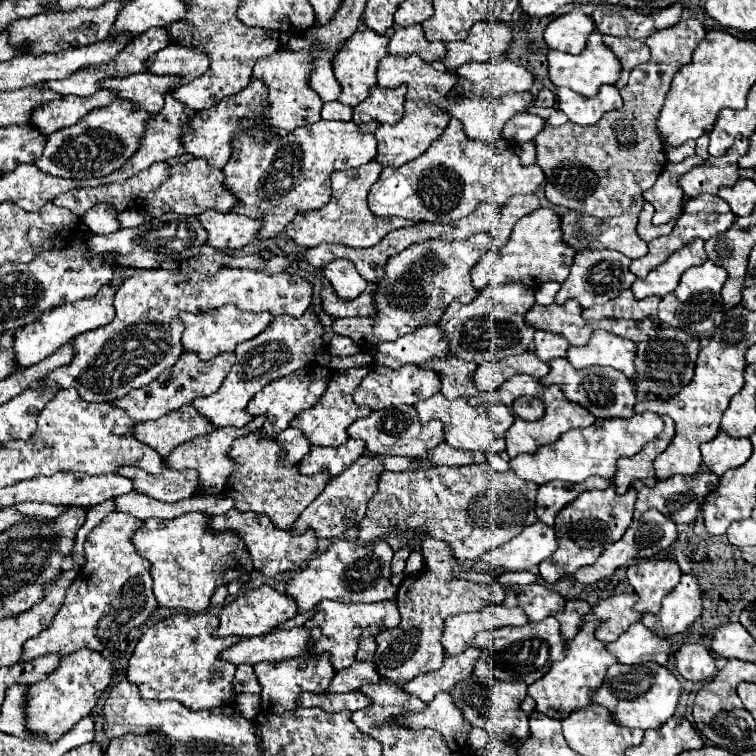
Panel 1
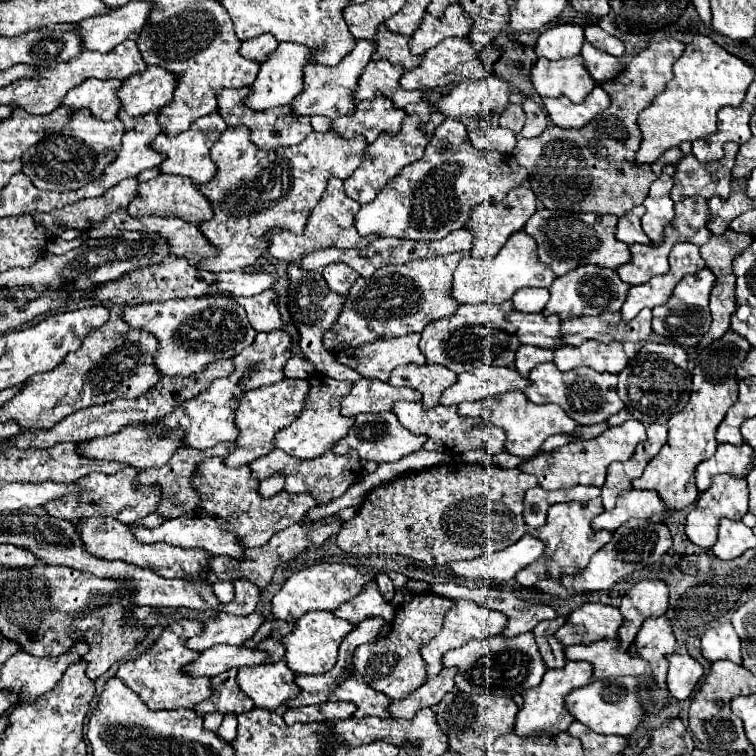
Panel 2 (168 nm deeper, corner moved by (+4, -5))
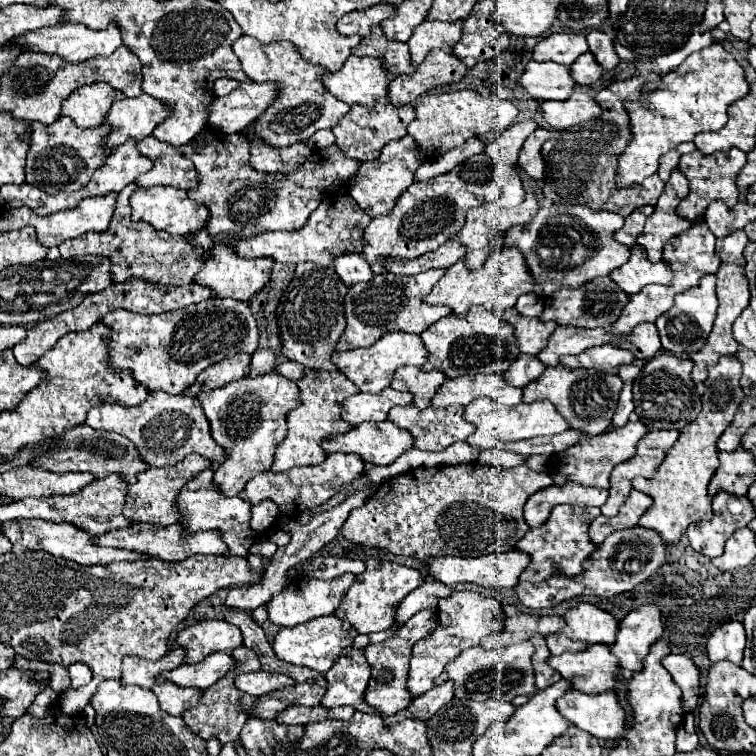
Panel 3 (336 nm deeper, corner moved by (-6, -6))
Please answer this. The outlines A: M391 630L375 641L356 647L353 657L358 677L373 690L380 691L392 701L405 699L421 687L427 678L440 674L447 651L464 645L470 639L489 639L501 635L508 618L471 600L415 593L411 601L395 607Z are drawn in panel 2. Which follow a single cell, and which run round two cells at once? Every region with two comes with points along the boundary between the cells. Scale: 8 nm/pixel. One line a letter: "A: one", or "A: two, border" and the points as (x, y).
A: two, border (456, 600), (453, 607), (444, 614), (439, 631), (419, 649), (424, 661), (427, 677)

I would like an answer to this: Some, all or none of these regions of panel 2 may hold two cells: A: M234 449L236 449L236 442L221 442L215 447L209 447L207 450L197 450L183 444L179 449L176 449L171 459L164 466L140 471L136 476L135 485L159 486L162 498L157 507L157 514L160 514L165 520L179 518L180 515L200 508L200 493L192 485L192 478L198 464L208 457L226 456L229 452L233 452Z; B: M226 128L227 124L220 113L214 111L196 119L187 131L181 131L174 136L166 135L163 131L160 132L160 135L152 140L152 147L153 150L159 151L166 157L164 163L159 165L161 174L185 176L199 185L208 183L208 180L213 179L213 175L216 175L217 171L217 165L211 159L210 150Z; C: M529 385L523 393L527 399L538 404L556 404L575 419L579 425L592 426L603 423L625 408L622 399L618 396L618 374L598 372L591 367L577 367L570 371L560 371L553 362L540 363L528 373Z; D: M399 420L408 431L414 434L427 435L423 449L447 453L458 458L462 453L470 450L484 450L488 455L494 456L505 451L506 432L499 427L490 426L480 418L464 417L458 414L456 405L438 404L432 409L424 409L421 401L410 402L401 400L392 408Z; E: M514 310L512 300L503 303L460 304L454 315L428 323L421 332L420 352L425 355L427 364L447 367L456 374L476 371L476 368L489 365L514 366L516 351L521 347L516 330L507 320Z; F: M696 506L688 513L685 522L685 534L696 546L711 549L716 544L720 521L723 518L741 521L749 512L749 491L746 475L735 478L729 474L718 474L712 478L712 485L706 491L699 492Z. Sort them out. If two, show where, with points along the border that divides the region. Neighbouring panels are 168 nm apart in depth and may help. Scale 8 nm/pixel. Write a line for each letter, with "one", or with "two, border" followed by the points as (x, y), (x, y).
A: one
B: one
C: one
D: one
E: one
F: one

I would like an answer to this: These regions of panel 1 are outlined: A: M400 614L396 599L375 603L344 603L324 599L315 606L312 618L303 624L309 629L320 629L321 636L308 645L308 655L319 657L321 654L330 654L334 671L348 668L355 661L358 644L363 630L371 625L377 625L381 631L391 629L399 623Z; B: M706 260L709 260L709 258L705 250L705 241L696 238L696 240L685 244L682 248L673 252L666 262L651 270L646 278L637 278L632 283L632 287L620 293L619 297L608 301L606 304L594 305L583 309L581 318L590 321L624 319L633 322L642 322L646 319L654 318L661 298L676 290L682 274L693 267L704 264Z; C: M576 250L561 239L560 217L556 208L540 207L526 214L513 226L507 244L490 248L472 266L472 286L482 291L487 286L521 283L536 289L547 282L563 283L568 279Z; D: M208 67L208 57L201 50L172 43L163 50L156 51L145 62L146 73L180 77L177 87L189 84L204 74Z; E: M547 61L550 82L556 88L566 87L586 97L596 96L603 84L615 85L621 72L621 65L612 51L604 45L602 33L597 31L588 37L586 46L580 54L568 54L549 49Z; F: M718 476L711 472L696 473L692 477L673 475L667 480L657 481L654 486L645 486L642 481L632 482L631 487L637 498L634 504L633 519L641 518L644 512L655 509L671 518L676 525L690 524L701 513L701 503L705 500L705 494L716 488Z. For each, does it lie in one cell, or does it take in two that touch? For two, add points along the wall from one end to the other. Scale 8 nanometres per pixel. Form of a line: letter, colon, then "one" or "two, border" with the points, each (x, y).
A: one
B: two, border (630, 289), (637, 299), (650, 295), (660, 298)
C: one
D: one
E: one
F: one

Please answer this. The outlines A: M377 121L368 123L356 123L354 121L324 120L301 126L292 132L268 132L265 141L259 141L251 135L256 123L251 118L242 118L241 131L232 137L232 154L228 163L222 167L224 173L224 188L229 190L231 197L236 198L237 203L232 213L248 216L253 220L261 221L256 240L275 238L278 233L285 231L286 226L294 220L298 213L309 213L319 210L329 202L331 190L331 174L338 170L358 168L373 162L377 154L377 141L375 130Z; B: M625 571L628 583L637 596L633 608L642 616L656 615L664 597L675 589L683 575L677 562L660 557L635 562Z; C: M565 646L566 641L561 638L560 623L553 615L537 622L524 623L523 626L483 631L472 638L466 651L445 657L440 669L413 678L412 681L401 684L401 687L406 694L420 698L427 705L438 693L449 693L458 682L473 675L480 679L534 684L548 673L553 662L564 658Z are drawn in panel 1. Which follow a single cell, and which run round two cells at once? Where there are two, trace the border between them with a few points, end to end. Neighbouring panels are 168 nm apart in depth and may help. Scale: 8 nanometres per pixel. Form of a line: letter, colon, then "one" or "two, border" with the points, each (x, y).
A: one
B: one
C: two, border (469, 647), (473, 646), (480, 650), (473, 663), (473, 674)

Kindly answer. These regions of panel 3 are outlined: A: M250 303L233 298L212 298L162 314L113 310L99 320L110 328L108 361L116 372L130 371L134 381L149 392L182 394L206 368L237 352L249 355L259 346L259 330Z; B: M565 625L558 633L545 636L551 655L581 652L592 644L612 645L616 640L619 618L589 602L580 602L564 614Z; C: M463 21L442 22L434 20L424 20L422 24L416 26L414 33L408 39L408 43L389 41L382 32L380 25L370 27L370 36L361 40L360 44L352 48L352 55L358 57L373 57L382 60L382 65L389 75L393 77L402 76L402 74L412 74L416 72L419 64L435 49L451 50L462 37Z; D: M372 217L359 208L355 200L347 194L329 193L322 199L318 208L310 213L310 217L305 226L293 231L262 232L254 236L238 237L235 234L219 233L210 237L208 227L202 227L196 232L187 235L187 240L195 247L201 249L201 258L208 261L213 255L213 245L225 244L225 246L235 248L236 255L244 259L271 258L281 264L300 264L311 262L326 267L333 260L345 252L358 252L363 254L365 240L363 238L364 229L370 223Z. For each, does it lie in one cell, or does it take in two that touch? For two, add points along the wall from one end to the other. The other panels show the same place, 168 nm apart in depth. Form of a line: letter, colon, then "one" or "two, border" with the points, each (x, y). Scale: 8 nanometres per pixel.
A: one
B: one
C: two, border (407, 43), (409, 61), (417, 66)
D: one

